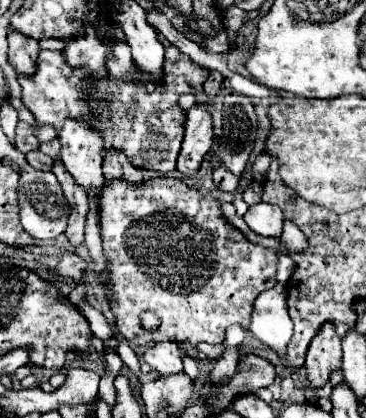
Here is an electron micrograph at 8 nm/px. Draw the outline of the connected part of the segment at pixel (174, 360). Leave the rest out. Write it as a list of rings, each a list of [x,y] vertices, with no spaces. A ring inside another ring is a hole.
[[[156,343],[154,347],[148,347],[142,357],[154,371],[168,375],[168,373],[180,373],[182,371],[182,359],[178,353],[176,343]]]

